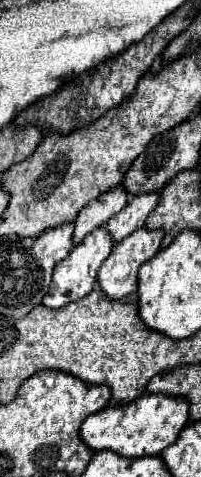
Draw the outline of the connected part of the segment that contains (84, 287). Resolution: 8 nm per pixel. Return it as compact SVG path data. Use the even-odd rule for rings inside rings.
M96 228L94 232L90 232L78 246L74 246L68 254L68 258L64 258L52 276L52 286L48 288L48 294L42 298L42 304L48 308L62 308L70 302L76 302L80 298L84 298L96 282L96 270L100 268L100 264L108 258L108 254L112 252L112 238L108 236L108 232L104 228Z

